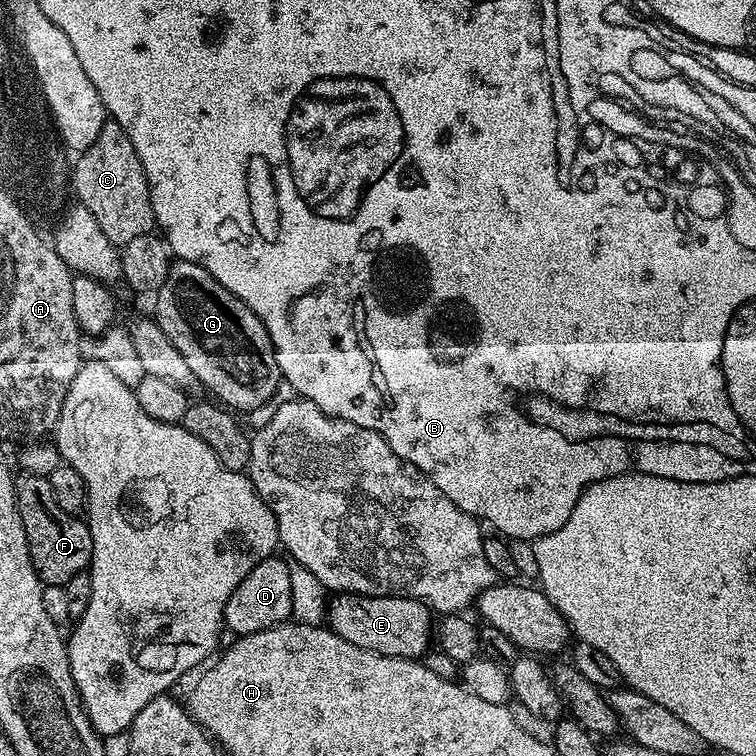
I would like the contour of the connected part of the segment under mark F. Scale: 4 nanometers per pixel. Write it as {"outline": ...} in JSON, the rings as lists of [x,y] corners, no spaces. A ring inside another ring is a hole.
{"outline":[[[20,474],[15,477],[16,482],[16,505],[18,514],[22,518],[22,526],[26,530],[26,542],[28,553],[36,573],[45,585],[58,584],[67,585],[70,578],[79,572],[88,572],[92,563],[92,539],[87,523],[81,517],[66,514],[58,502],[54,502],[54,490],[50,490],[50,482],[42,476],[31,474]]]}

